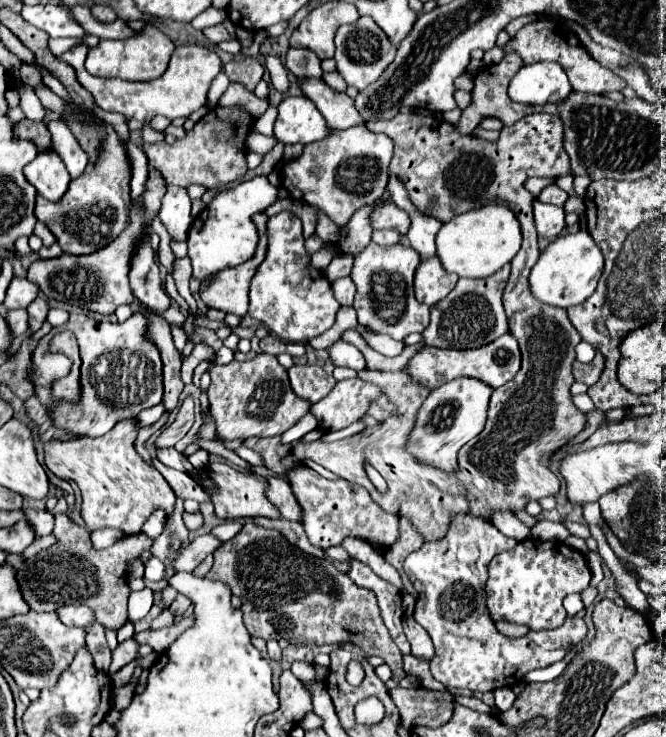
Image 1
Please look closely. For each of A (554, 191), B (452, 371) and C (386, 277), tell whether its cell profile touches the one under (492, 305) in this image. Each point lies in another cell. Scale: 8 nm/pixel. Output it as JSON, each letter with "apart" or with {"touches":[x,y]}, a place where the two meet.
{"A":"apart","B":{"touches":[465,348]},"C":{"touches":[429,319]}}

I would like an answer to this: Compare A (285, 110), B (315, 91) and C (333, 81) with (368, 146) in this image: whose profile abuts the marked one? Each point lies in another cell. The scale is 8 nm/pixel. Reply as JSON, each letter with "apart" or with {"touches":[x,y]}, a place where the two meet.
{"A":{"touches":[319,139]},"B":{"touches":[349,127]},"C":"apart"}

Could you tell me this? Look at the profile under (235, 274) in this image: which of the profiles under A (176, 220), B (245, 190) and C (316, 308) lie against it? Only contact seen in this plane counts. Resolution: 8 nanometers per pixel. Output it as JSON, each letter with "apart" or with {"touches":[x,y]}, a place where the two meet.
{"A":"apart","B":{"touches":[251,255]},"C":{"touches":[258,266]}}

